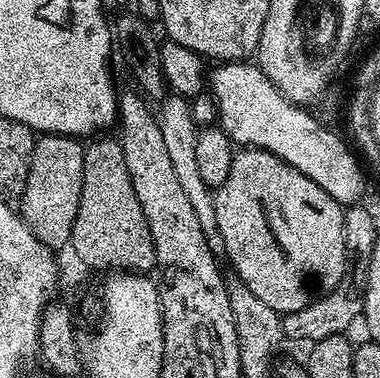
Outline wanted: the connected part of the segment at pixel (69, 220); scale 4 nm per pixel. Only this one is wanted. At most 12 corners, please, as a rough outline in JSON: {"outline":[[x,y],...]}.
{"outline":[[37,136],[18,212],[53,250],[72,239],[79,137]]}

